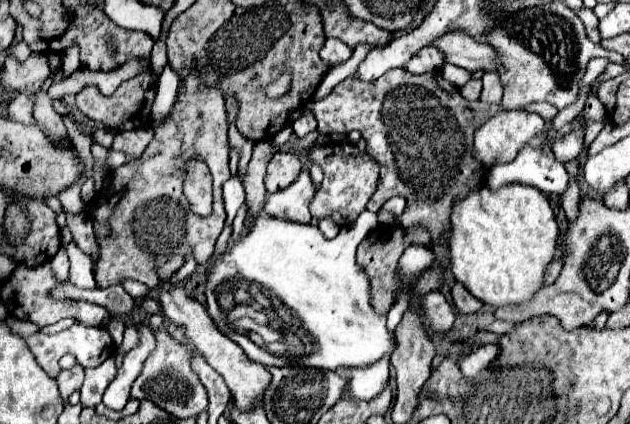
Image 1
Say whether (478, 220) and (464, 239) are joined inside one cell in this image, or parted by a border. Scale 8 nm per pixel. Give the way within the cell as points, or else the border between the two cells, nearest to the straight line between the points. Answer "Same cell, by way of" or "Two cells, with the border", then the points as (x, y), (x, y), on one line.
Same cell, by way of (464, 221)

